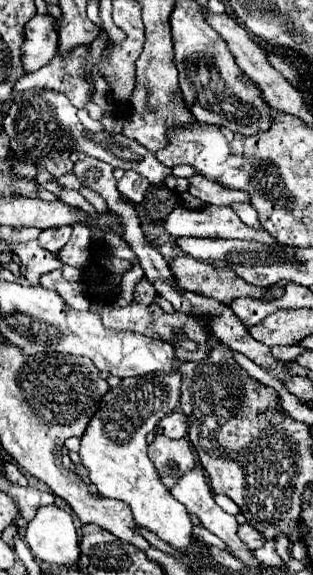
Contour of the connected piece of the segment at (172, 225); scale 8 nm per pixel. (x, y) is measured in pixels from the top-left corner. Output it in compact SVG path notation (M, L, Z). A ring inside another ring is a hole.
M208 205L202 209L176 207L166 217L164 229L172 237L220 237L220 239L271 242L271 245L277 243L277 246L281 246L268 231L248 227L238 219L238 215L230 207L218 205Z

